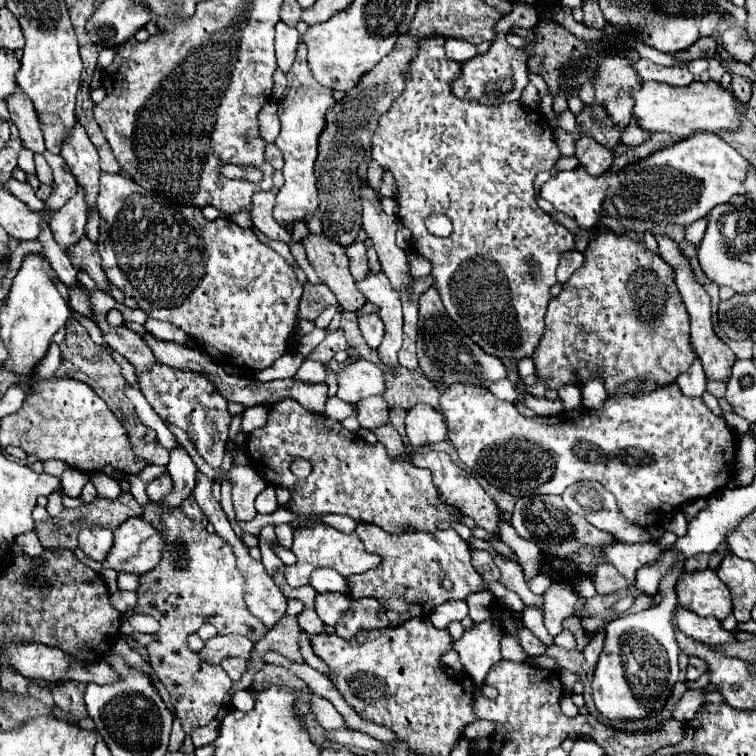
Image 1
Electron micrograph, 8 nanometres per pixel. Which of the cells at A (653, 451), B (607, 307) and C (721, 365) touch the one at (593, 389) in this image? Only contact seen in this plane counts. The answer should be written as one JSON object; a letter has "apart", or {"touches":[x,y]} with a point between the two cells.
{"A":{"touches":[595,410]},"B":{"touches":[600,378]},"C":"apart"}

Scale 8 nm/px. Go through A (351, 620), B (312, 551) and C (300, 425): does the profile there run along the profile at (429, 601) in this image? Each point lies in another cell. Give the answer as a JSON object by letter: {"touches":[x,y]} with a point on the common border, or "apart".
{"A":{"touches":[379,603]},"B":{"touches":[363,544]},"C":{"touches":[396,534]}}

